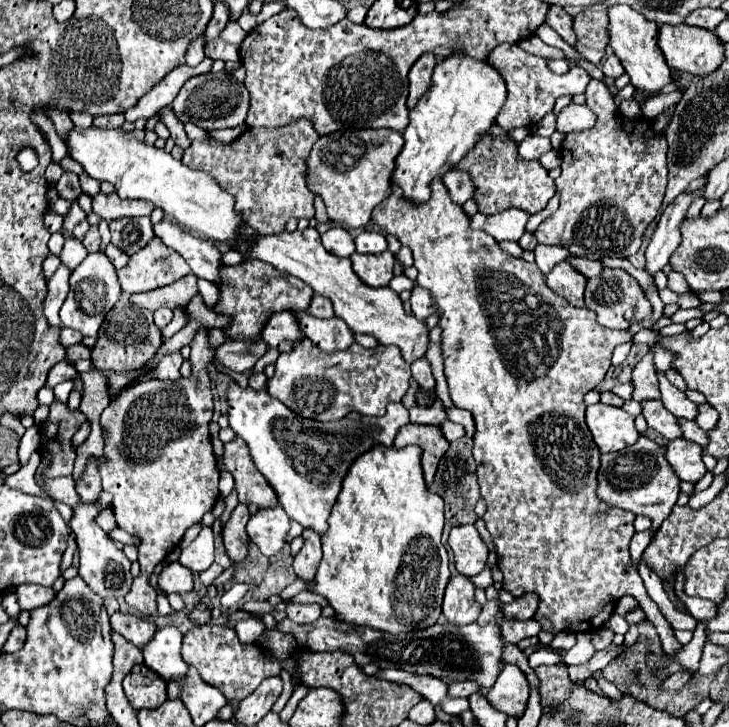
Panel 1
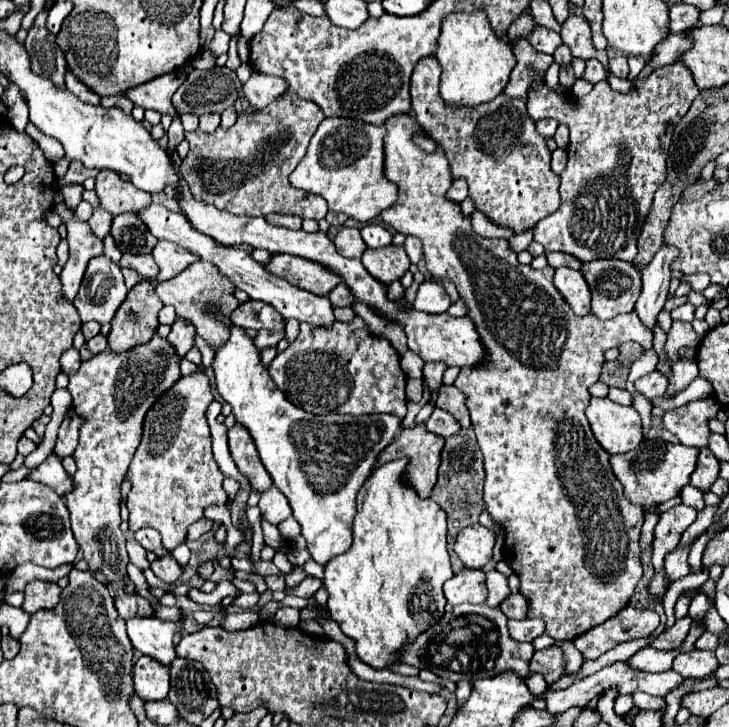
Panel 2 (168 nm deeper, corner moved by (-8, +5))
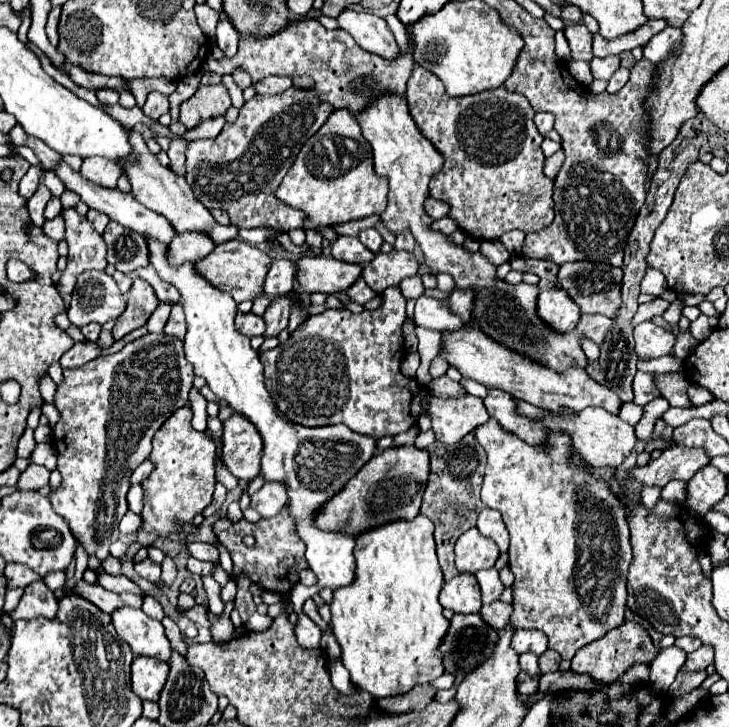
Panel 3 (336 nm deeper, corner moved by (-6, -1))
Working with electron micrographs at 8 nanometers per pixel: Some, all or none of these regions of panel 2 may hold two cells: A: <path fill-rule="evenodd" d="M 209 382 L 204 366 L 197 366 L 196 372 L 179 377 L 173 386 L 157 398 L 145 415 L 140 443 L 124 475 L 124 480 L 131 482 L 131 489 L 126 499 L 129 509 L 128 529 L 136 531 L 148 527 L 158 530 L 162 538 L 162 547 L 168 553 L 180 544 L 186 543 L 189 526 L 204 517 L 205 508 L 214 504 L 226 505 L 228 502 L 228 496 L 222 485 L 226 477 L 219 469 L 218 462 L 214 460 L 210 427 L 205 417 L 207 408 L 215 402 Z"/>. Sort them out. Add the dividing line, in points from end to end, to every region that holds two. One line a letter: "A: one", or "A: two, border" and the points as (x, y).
A: one

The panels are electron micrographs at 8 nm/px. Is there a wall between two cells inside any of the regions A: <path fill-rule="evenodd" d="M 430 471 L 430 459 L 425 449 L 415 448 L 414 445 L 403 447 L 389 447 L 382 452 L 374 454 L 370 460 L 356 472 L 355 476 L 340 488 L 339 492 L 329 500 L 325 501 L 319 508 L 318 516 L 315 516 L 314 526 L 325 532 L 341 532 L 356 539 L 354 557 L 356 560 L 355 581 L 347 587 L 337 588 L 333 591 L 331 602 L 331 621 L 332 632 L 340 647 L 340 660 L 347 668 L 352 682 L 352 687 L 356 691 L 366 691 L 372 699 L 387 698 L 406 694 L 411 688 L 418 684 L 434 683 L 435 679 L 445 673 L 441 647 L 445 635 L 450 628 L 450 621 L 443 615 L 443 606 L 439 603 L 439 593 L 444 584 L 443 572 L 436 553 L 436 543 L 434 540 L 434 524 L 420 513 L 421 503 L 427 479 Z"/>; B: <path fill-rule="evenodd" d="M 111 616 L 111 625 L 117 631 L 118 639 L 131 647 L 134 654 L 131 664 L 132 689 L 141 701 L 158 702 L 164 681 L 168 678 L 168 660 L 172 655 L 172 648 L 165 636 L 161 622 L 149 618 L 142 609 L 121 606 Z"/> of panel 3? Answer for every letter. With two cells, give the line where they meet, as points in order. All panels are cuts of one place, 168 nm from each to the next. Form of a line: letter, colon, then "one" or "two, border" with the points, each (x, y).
A: two, border (420, 513), (409, 520), (397, 519), (394, 522), (371, 528), (363, 532), (356, 539)
B: two, border (134, 657), (136, 655), (147, 655), (167, 662)

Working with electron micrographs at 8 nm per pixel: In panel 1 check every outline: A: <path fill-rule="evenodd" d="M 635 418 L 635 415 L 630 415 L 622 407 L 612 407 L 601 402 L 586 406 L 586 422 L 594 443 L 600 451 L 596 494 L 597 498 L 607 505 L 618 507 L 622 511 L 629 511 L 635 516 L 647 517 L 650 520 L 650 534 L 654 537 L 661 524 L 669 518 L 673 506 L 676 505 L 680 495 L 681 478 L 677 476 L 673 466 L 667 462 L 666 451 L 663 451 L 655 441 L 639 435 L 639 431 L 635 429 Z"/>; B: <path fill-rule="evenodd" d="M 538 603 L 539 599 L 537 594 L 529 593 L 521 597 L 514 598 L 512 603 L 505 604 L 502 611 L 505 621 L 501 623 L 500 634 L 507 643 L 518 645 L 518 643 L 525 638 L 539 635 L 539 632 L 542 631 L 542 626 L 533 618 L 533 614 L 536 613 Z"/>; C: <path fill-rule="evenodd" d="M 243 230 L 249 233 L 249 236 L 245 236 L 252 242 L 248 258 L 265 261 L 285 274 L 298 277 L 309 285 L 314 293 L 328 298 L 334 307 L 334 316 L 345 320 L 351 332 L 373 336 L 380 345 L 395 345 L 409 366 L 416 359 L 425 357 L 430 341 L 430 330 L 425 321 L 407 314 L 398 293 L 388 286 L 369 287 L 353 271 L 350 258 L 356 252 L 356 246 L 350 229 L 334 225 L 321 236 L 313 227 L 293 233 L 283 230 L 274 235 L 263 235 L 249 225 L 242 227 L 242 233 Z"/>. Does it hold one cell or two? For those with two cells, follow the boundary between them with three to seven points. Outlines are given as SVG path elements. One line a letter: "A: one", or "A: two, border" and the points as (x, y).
A: two, border (639, 435), (632, 445), (612, 453), (600, 454)
B: two, border (532, 618), (518, 619), (505, 620)
C: two, border (320, 236), (322, 244), (330, 252), (349, 258)

